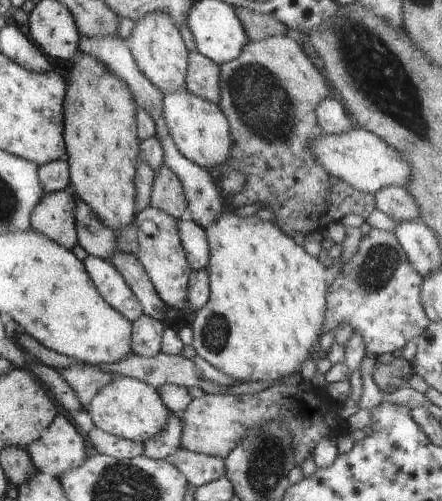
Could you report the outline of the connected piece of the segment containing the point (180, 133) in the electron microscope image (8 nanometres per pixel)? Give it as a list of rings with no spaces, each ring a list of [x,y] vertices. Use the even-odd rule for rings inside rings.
[[[186,88],[180,92],[163,94],[162,116],[168,126],[176,148],[188,159],[210,172],[212,168],[222,167],[230,160],[233,141],[226,115],[217,104],[194,96]]]

